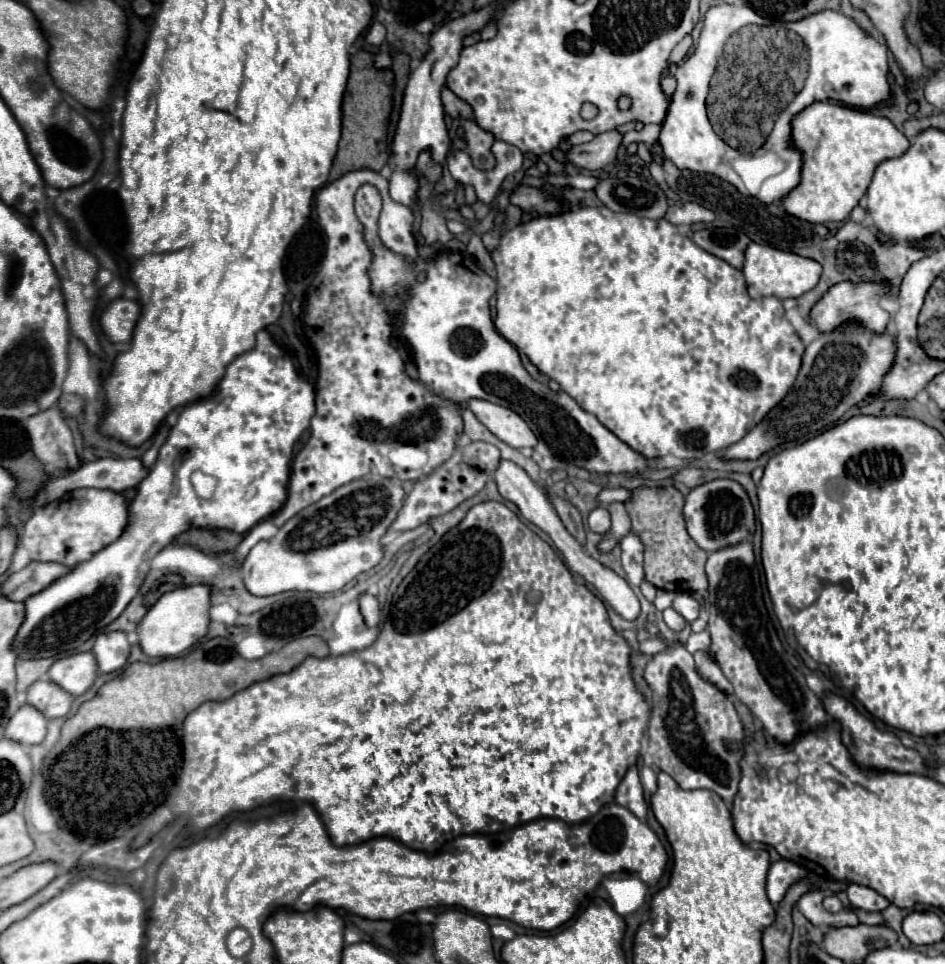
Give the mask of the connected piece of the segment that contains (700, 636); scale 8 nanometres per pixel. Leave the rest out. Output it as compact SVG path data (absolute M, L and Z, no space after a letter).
M704 630L700 633L692 633L687 640L687 643L695 643L695 647L698 651L708 651L711 638L707 630Z

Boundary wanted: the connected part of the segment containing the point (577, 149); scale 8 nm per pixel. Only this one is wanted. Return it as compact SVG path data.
M608 131L608 133L596 135L590 143L570 147L570 151L566 153L566 159L568 159L568 163L588 169L588 171L602 169L616 161L620 139L622 139L622 135L618 131Z

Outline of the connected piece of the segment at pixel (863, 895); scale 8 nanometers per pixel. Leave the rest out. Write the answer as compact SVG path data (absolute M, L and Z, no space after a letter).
M850 883L846 893L848 893L850 903L854 907L860 907L860 909L866 909L866 911L882 911L882 909L886 909L890 905L890 901L886 897L882 897L880 893L876 893L870 887L864 887L864 885Z

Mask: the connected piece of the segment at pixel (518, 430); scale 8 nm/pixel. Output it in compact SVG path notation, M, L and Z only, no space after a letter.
M470 399L466 407L478 417L482 425L486 425L500 441L508 443L510 447L514 449L536 447L538 443L536 435L526 425L526 421L522 421L522 417L518 417L518 413L514 413L512 409L482 399Z

